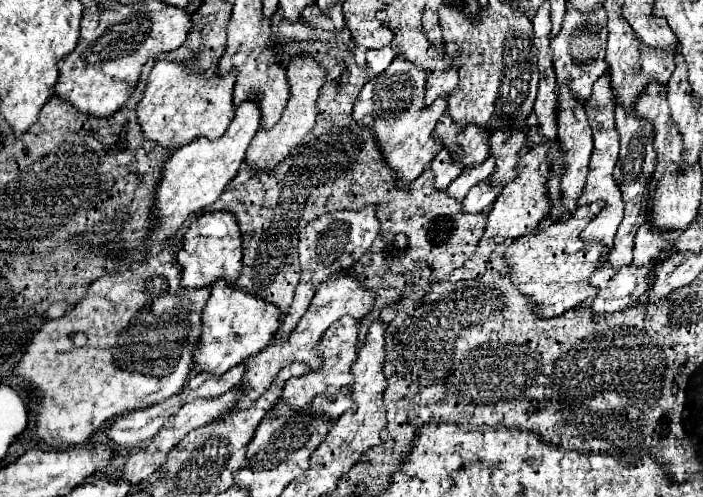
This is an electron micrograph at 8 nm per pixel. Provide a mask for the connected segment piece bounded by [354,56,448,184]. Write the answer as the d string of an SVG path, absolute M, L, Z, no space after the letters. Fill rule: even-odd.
M396 56L392 64L372 80L368 80L354 104L354 118L358 124L372 128L382 146L386 164L398 174L398 184L410 184L432 162L432 156L444 148L432 138L438 118L448 108L448 96L438 96L432 104L424 102L426 92L426 68L408 62L404 56Z

